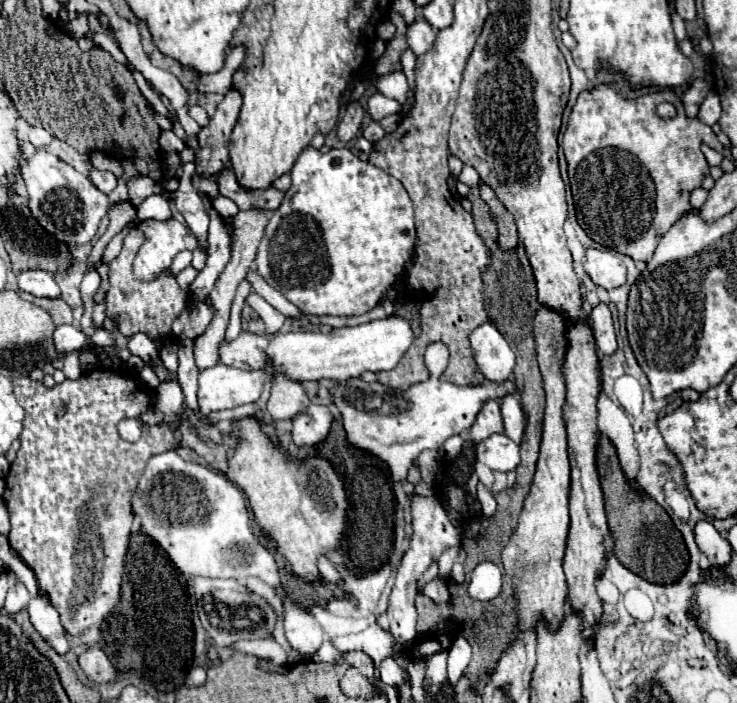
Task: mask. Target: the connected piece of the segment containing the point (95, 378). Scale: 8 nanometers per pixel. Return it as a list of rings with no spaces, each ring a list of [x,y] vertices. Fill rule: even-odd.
[[[94,368],[78,380],[64,380],[54,388],[46,388],[42,382],[34,382],[26,376],[14,378],[12,386],[18,404],[26,410],[26,418],[20,434],[22,446],[6,476],[4,504],[8,506],[12,524],[8,540],[12,550],[34,572],[40,592],[44,592],[50,604],[58,610],[66,634],[80,636],[90,626],[100,626],[120,598],[124,558],[134,518],[130,500],[136,480],[140,478],[146,460],[152,454],[170,450],[176,446],[176,440],[166,424],[144,424],[138,442],[126,442],[118,434],[118,424],[124,418],[140,418],[142,410],[152,404],[152,396],[128,374]],[[62,406],[66,406],[66,414],[60,416]]]

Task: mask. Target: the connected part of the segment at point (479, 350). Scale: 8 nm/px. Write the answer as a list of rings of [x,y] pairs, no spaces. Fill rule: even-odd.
[[[492,322],[480,324],[472,332],[470,344],[486,380],[506,380],[512,374],[516,356]]]

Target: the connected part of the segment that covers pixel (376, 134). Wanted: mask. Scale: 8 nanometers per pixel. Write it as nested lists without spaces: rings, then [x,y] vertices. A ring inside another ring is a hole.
[[[368,122],[366,126],[364,126],[364,130],[362,130],[362,136],[366,138],[366,140],[370,140],[370,142],[378,142],[382,136],[384,136],[384,130],[382,130],[382,126],[378,124],[378,122]]]

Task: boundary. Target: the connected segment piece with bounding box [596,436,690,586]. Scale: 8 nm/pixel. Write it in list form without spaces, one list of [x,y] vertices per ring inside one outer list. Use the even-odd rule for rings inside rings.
[[[600,436],[596,458],[598,458],[598,472],[600,472],[602,490],[604,490],[606,516],[608,516],[608,526],[610,526],[610,534],[614,540],[616,558],[630,572],[638,574],[640,578],[644,578],[652,584],[662,584],[662,586],[676,584],[678,568],[686,566],[686,562],[690,558],[688,548],[682,540],[682,534],[676,530],[676,526],[672,524],[672,520],[664,512],[664,508],[660,508],[646,494],[632,492],[632,488],[628,486],[624,472],[620,468],[616,450],[606,436]],[[640,564],[642,564],[642,572],[640,572]]]

